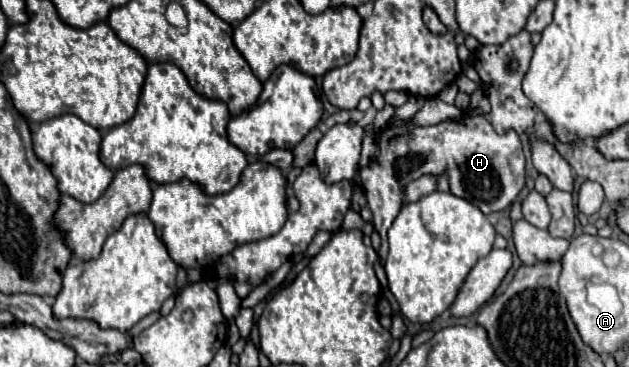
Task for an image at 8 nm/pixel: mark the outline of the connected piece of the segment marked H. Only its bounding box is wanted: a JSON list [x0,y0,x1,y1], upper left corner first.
[359,115,525,257]

